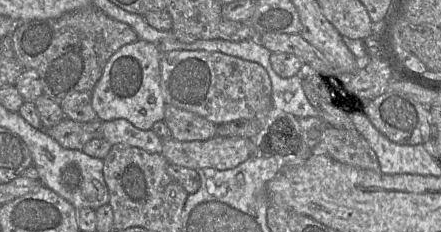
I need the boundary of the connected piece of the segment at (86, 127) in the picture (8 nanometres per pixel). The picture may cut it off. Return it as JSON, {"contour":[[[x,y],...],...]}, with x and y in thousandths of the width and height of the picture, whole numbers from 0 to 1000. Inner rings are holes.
{"contour":[[[145,504],[132,534],[102,569],[141,634],[186,647],[204,599],[229,586],[231,526],[222,509],[204,526],[175,526]]]}

